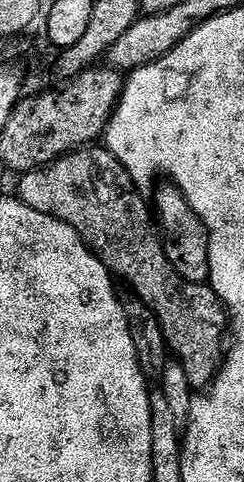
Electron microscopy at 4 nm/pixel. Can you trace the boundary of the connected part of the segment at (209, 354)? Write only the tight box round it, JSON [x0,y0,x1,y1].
[16,147,227,390]

